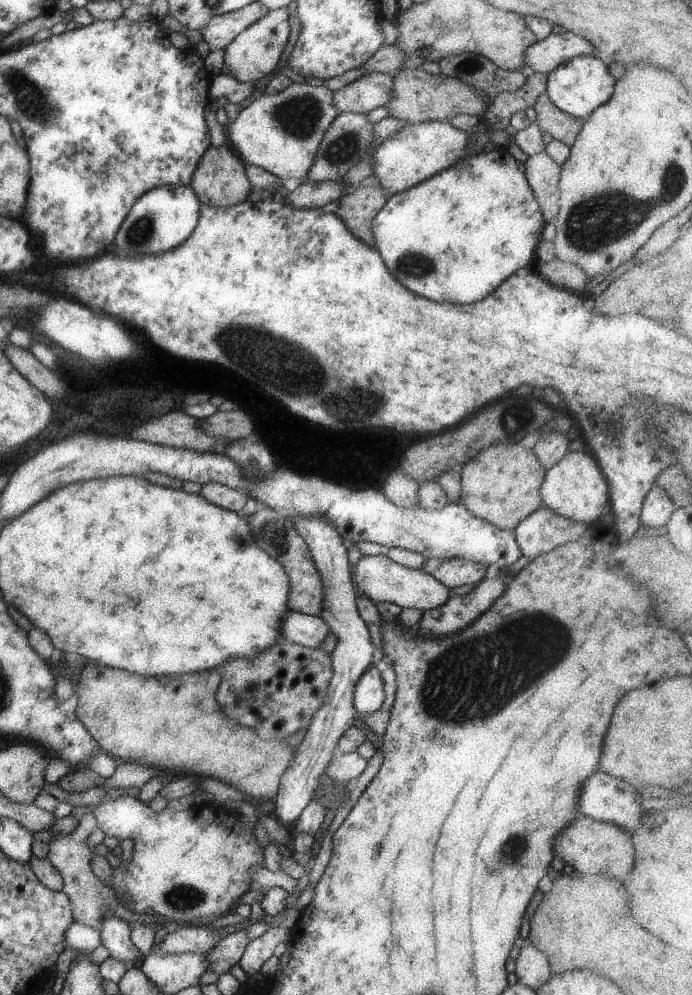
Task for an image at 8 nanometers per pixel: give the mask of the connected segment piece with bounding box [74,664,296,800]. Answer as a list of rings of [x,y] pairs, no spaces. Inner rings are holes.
[[[88,664],[81,672],[74,690],[78,695],[76,718],[98,742],[98,748],[112,755],[118,762],[138,762],[144,767],[166,766],[160,770],[182,770],[200,776],[220,778],[232,786],[238,786],[248,796],[258,800],[272,800],[278,792],[280,777],[289,767],[296,745],[274,738],[260,738],[256,732],[238,726],[224,718],[216,704],[216,693],[221,681],[218,670],[204,670],[182,676],[150,676],[140,678],[124,670]]]

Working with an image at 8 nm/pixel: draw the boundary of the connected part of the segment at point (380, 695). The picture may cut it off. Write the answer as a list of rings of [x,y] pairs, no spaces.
[[[378,666],[367,668],[355,684],[354,708],[360,714],[376,712],[384,702],[384,682],[380,677]]]

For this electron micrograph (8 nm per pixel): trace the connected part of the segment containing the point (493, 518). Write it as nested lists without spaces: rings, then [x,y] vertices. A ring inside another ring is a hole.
[[[520,443],[491,444],[460,466],[459,502],[474,516],[512,531],[524,517],[544,506],[540,489],[546,471],[534,452]]]

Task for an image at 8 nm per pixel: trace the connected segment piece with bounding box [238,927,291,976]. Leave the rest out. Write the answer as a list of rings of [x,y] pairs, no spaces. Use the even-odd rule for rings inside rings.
[[[270,927],[262,936],[250,940],[238,964],[249,976],[259,972],[262,964],[274,956],[274,948],[280,942],[290,942],[289,931],[283,927]]]

